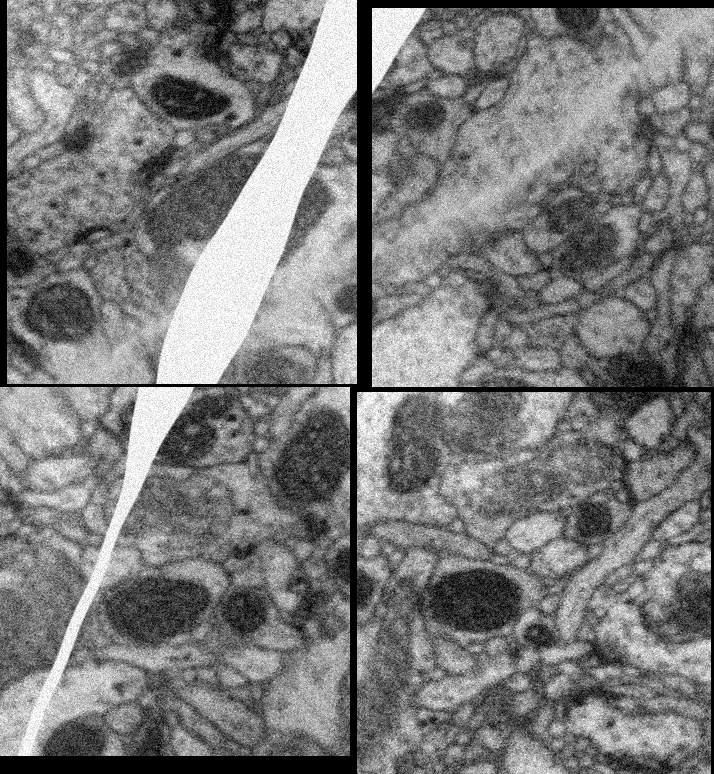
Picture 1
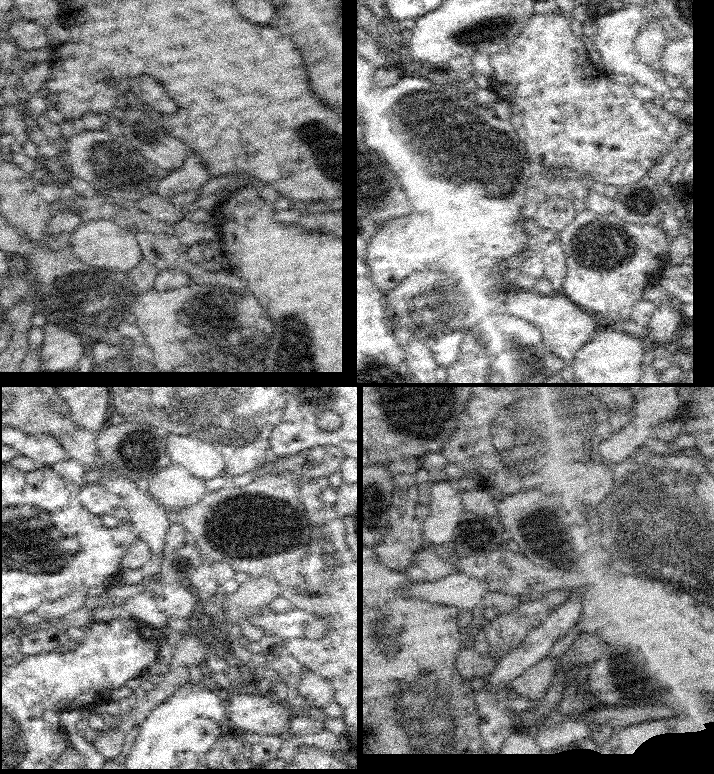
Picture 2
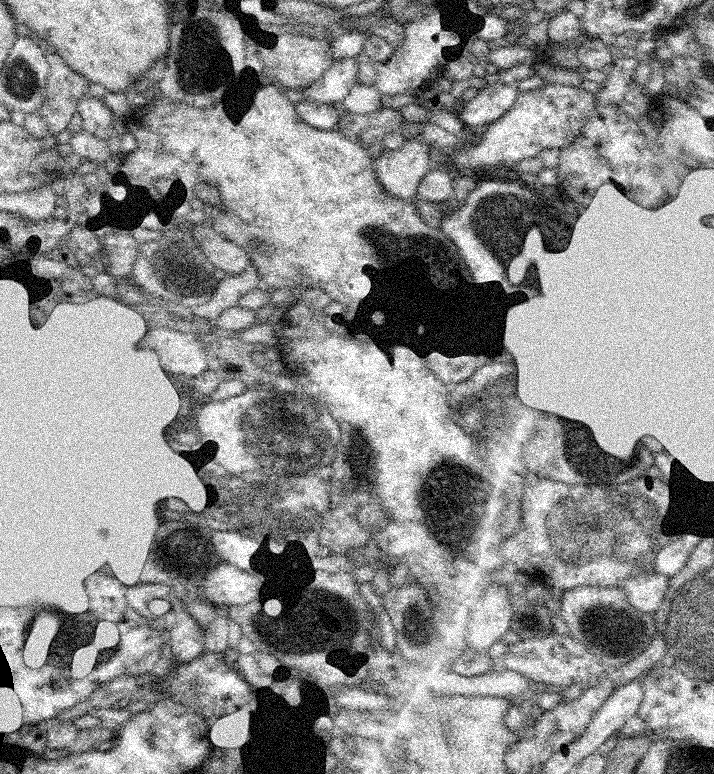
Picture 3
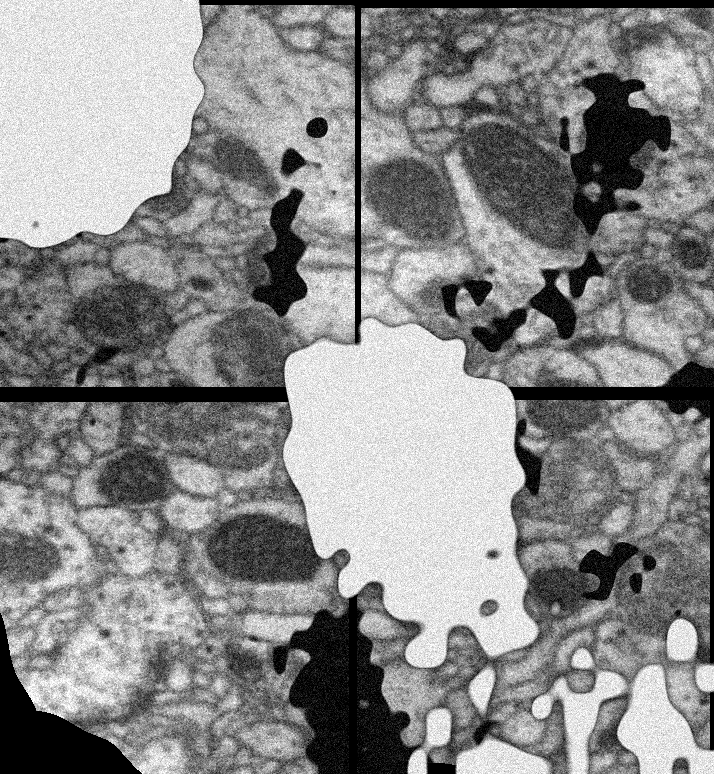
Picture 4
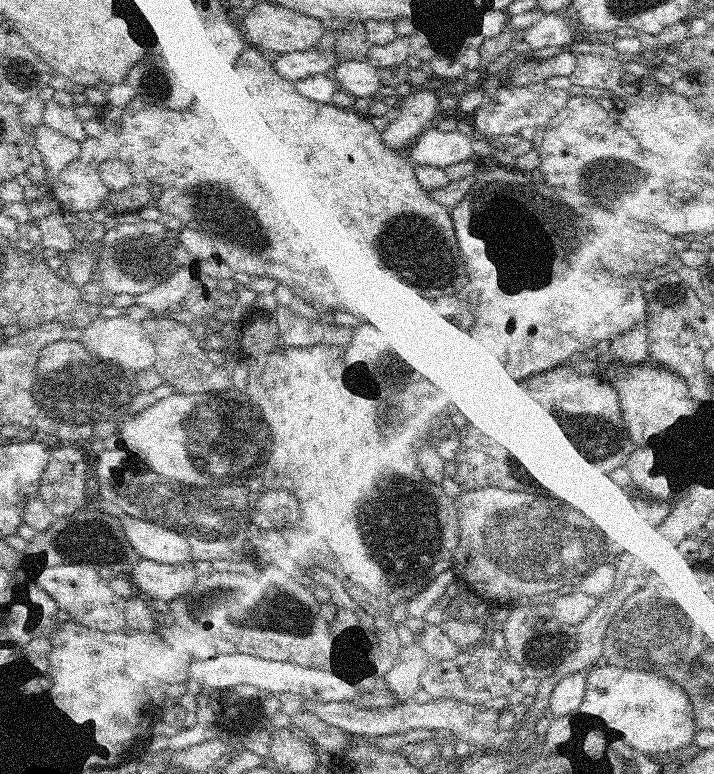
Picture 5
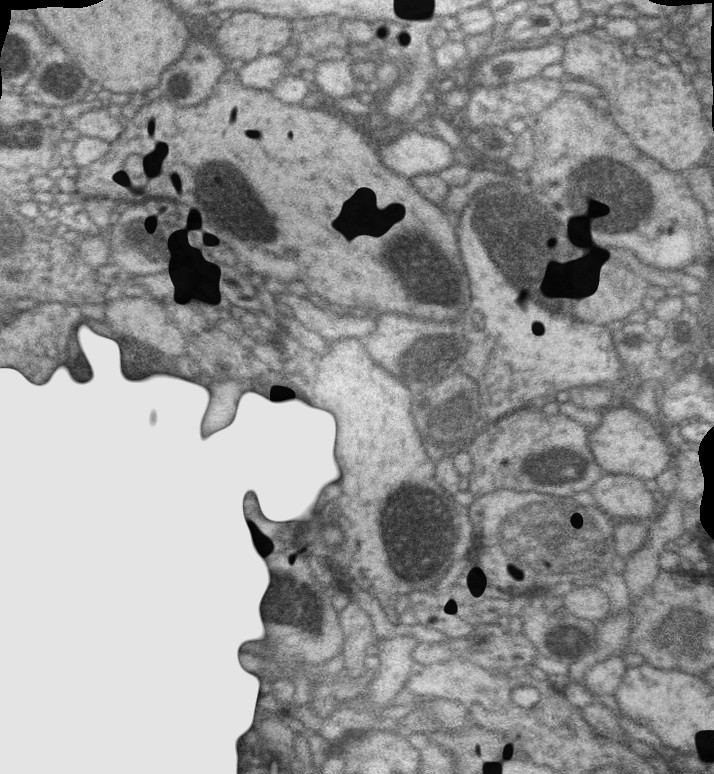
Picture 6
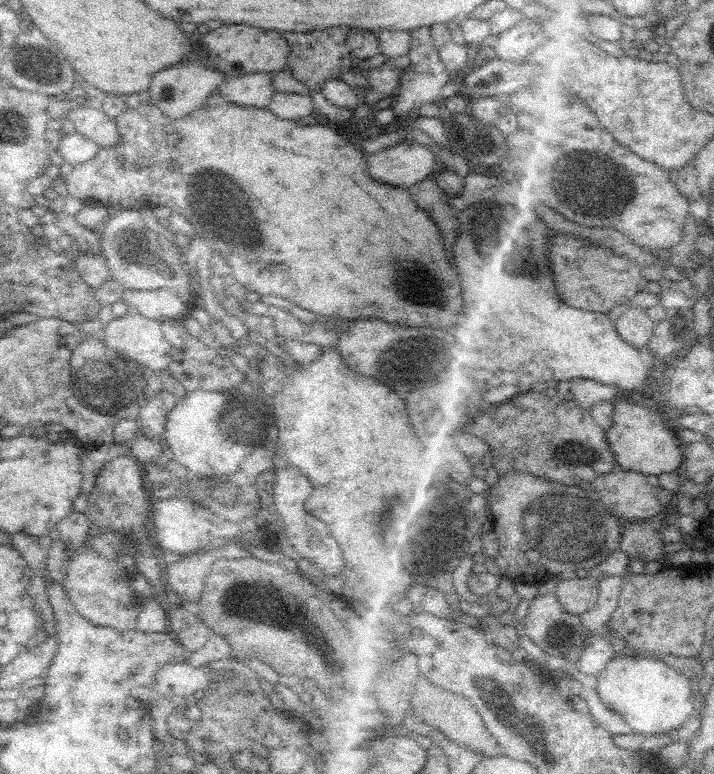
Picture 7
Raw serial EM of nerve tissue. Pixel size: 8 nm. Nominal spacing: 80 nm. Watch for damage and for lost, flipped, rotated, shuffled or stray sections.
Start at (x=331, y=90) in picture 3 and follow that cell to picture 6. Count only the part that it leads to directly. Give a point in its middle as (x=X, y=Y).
(x=263, y=73)

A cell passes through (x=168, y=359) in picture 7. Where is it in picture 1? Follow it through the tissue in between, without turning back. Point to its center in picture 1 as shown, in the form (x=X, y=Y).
(x=617, y=326)

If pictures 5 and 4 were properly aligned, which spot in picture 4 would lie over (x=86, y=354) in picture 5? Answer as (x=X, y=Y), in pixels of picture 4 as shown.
(x=118, y=280)

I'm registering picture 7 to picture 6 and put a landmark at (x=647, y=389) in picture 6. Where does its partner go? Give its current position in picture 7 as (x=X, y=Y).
(x=651, y=375)

